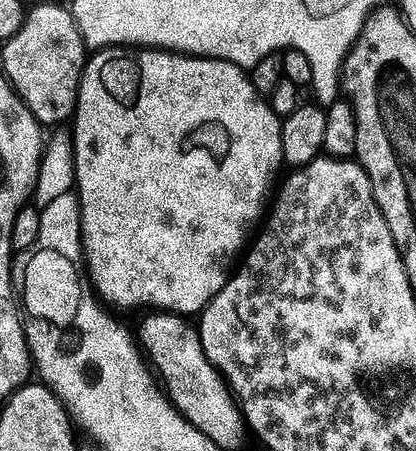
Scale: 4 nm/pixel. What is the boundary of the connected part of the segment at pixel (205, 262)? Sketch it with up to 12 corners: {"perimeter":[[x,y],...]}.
{"perimeter":[[99,49],[72,118],[115,310],[201,314],[282,121],[247,70]]}

